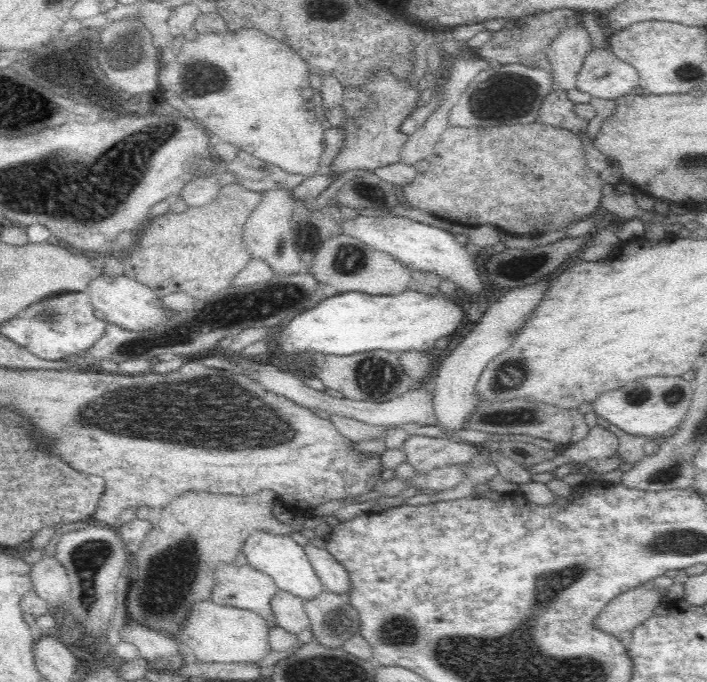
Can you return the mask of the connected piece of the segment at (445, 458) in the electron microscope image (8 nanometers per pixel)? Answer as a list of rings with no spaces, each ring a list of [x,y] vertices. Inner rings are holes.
[[[411,431],[401,449],[406,454],[405,462],[413,466],[414,472],[430,472],[451,464],[469,464],[478,454],[472,443],[415,435]]]

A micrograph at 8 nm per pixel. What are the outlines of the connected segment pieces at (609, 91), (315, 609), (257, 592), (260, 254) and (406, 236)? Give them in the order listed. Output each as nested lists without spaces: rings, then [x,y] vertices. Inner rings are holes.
[[[590,47],[580,67],[575,86],[594,98],[616,100],[638,87],[638,71],[620,60],[609,48]]]
[[[324,590],[312,600],[304,600],[303,607],[310,619],[314,640],[322,646],[332,649],[341,648],[346,640],[359,633],[358,611],[353,606],[350,606],[346,596]]]
[[[219,561],[215,564],[214,586],[212,588],[212,600],[216,604],[224,604],[224,606],[236,606],[250,610],[262,617],[268,623],[269,629],[275,627],[275,618],[272,614],[269,602],[270,598],[278,592],[277,584],[267,574],[252,568],[246,564],[243,566],[235,565],[235,562],[224,563]]]
[[[284,185],[278,190],[262,191],[262,198],[254,212],[250,214],[244,226],[242,241],[250,258],[260,259],[270,265],[270,269],[276,275],[304,274],[308,272],[307,264],[302,262],[293,245],[292,229],[290,228],[290,216],[297,206],[297,201],[291,195],[292,188]]]
[[[389,213],[384,217],[370,217],[360,214],[354,216],[354,218],[343,217],[340,220],[340,227],[342,227],[344,234],[357,238],[376,250],[390,254],[390,256],[396,258],[404,266],[412,269],[417,276],[419,273],[428,273],[430,271],[438,273],[440,280],[454,282],[456,290],[462,290],[466,294],[478,294],[484,288],[484,277],[482,277],[478,266],[476,266],[476,262],[472,259],[472,254],[466,251],[465,245],[458,241],[457,236],[450,234],[446,230],[422,224],[421,222],[416,222],[406,217],[396,217],[396,215]]]

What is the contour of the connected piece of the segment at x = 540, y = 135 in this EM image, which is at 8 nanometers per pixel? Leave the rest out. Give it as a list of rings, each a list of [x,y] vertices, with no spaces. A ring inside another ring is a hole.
[[[535,120],[526,124],[505,125],[499,127],[463,127],[450,126],[440,136],[435,144],[432,155],[427,159],[429,161],[429,169],[424,174],[417,174],[414,180],[403,185],[400,201],[406,202],[409,206],[425,210],[437,217],[448,220],[454,224],[463,224],[464,226],[480,226],[490,224],[490,226],[498,226],[498,228],[506,228],[504,232],[508,234],[546,234],[552,230],[566,230],[566,227],[572,226],[574,223],[591,215],[598,208],[601,202],[601,189],[604,182],[599,177],[599,173],[595,173],[587,164],[586,150],[582,146],[582,142],[576,133],[572,131],[547,125]]]

